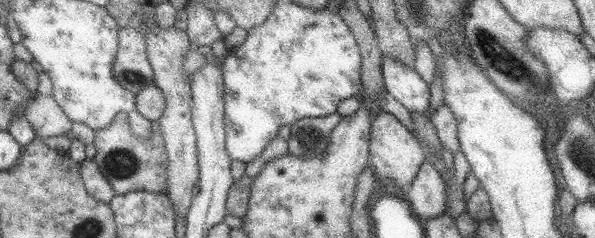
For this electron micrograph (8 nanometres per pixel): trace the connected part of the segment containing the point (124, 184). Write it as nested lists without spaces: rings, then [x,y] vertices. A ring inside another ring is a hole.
[[[119,115],[106,128],[95,130],[94,145],[97,149],[93,159],[100,168],[100,172],[110,183],[116,195],[126,194],[130,191],[167,191],[168,158],[165,139],[160,124],[152,122],[151,137],[144,141],[132,135],[129,126],[129,115]]]

